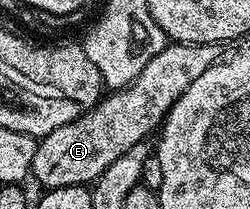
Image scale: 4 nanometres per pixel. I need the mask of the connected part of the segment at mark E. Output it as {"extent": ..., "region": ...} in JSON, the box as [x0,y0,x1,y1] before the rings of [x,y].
{"extent":[31,42,221,191],"region":[[[169,42],[158,57],[150,57],[146,69],[138,73],[129,87],[105,94],[92,111],[66,125],[58,125],[54,133],[43,136],[36,145],[31,178],[37,179],[41,188],[49,191],[95,183],[106,168],[126,153],[126,149],[134,149],[134,145],[145,142],[149,138],[147,135],[163,124],[174,101],[178,101],[178,97],[182,97],[182,93],[221,58],[219,43]]]}

